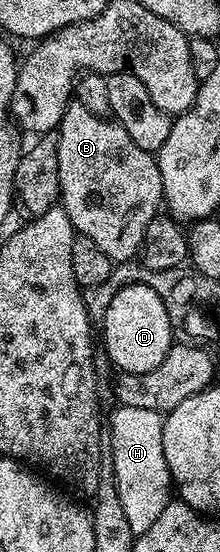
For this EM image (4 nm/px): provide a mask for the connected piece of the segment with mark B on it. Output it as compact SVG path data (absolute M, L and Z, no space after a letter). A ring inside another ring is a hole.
M78 101L68 103L57 134L59 198L65 213L69 213L69 221L75 226L76 232L89 237L89 241L93 241L93 245L97 245L97 249L101 249L101 253L105 253L105 257L109 257L112 264L134 260L139 254L139 246L143 244L145 229L149 229L149 221L153 221L160 214L163 203L158 158L134 143L133 137L125 133L120 123L95 115Z

